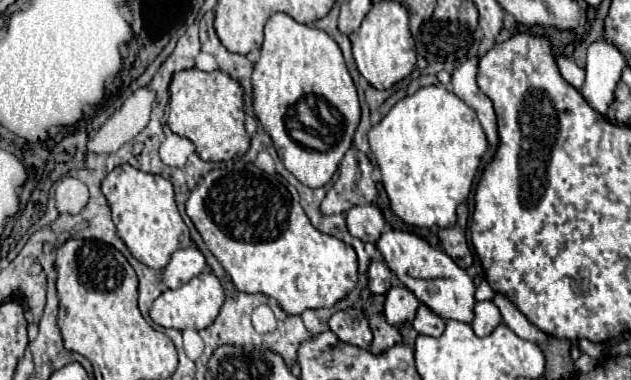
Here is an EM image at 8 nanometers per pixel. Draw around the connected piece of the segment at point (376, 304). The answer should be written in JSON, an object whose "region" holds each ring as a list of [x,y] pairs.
{"region":[[[373,296],[371,298],[371,330],[373,330],[373,344],[371,344],[371,352],[373,354],[381,354],[387,348],[395,346],[401,342],[401,332],[393,326],[387,326],[385,318],[383,318],[383,296]]]}

